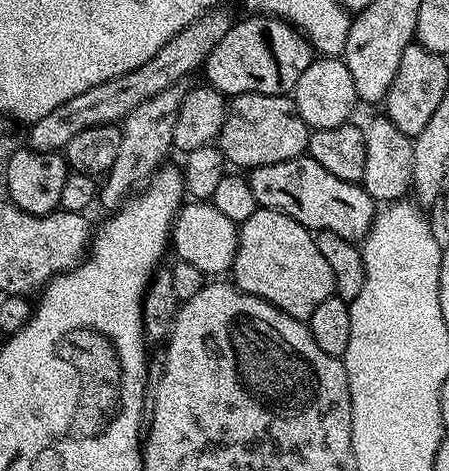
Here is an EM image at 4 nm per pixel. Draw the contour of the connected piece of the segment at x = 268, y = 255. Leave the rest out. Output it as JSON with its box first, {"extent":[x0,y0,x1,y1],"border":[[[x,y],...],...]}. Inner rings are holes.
{"extent":[232,207,334,320],"border":[[[259,207],[258,211],[252,213],[252,217],[248,217],[248,221],[244,221],[238,228],[238,248],[232,268],[234,286],[239,287],[244,293],[255,295],[272,306],[279,307],[293,319],[309,320],[312,309],[316,309],[320,301],[334,295],[332,268],[329,267],[328,261],[324,261],[320,249],[316,249],[314,237],[315,232],[300,225],[300,221],[288,217],[284,212]]]}

